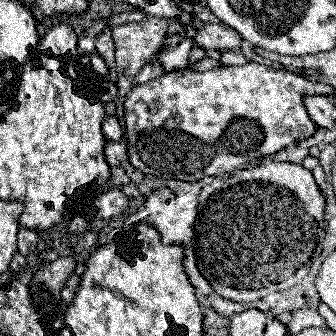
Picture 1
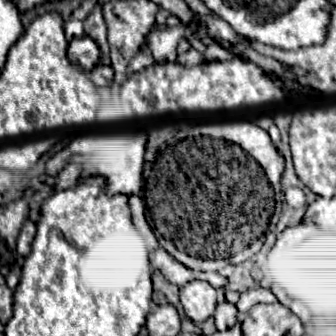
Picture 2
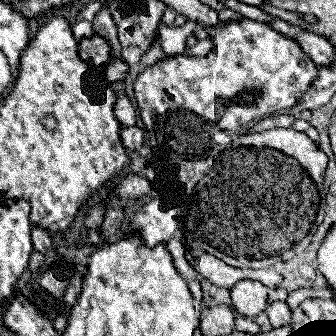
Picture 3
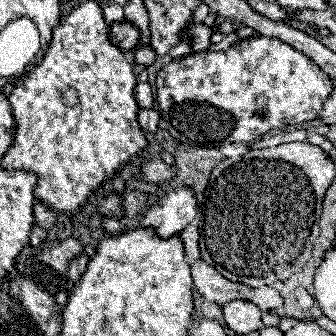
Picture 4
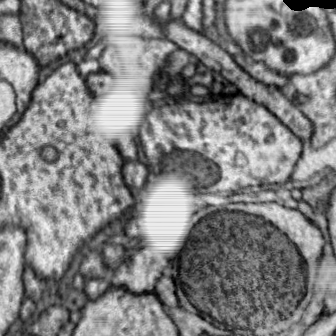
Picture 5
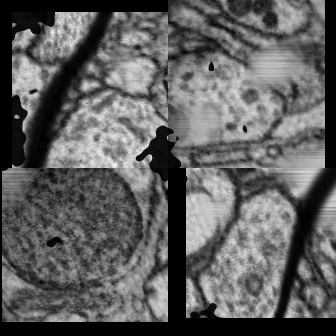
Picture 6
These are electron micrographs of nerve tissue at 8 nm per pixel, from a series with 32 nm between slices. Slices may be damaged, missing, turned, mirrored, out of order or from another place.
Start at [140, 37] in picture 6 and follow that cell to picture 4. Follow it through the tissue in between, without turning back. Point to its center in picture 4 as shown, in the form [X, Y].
[153, 171]

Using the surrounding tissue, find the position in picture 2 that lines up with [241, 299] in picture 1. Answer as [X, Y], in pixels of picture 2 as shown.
[193, 267]

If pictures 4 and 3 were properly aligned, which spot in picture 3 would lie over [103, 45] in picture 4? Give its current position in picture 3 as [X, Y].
[75, 62]

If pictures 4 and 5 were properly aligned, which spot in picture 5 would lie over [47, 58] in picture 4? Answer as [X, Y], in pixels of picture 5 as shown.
[23, 120]

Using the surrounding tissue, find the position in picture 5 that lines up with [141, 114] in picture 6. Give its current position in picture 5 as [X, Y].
[145, 319]

